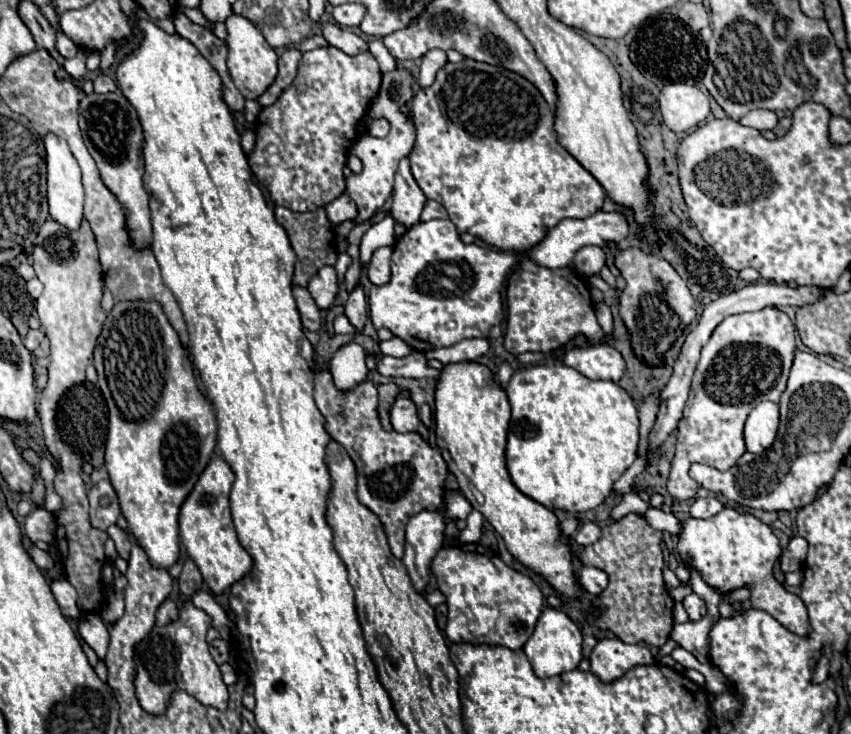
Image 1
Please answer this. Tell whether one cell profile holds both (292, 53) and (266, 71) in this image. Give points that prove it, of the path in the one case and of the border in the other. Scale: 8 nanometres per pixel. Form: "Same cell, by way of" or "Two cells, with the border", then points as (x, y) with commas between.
Two cells, with the border (257, 101), (276, 80), (279, 54)

